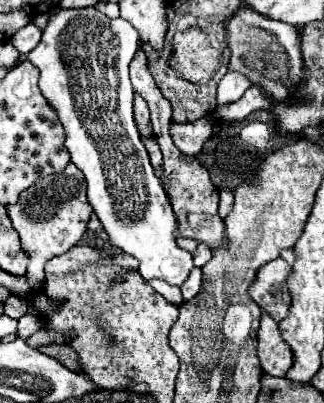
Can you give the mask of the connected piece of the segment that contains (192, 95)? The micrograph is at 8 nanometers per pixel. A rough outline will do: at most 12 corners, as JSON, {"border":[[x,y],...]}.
{"border":[[151,73],[173,107],[173,123],[193,123],[217,107],[217,83],[181,89],[183,79]]}

